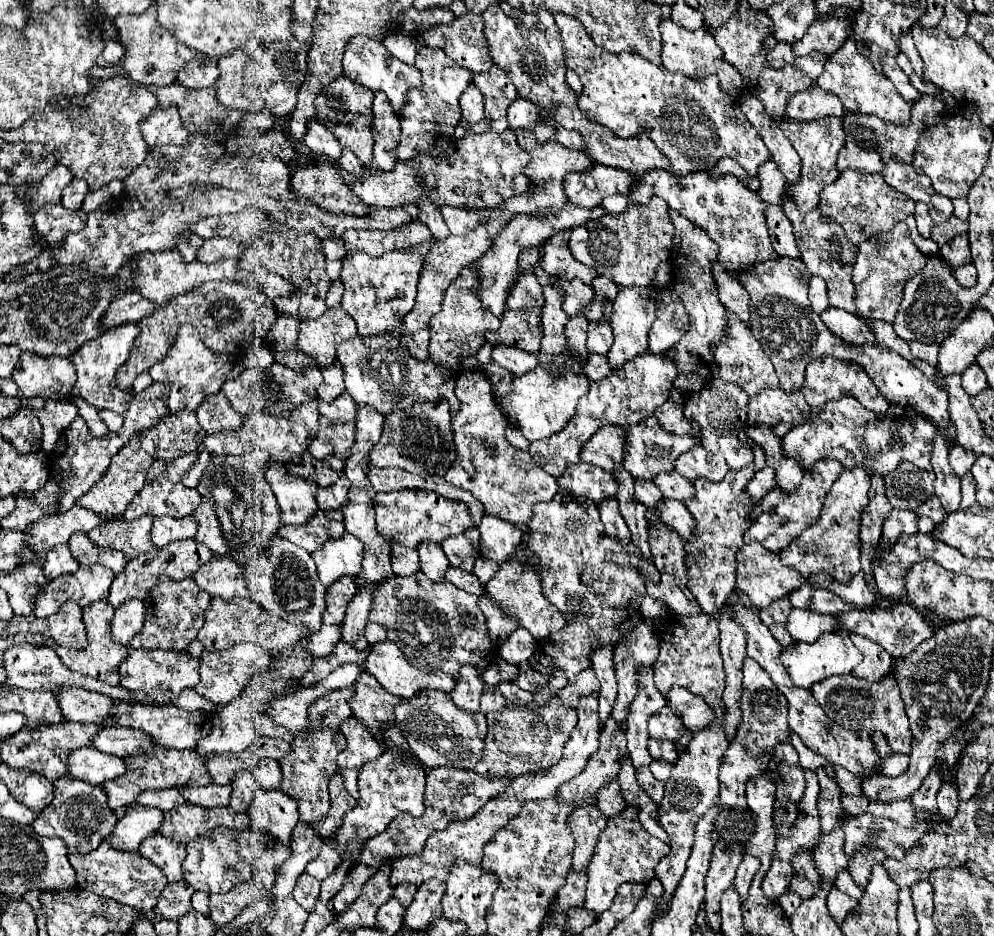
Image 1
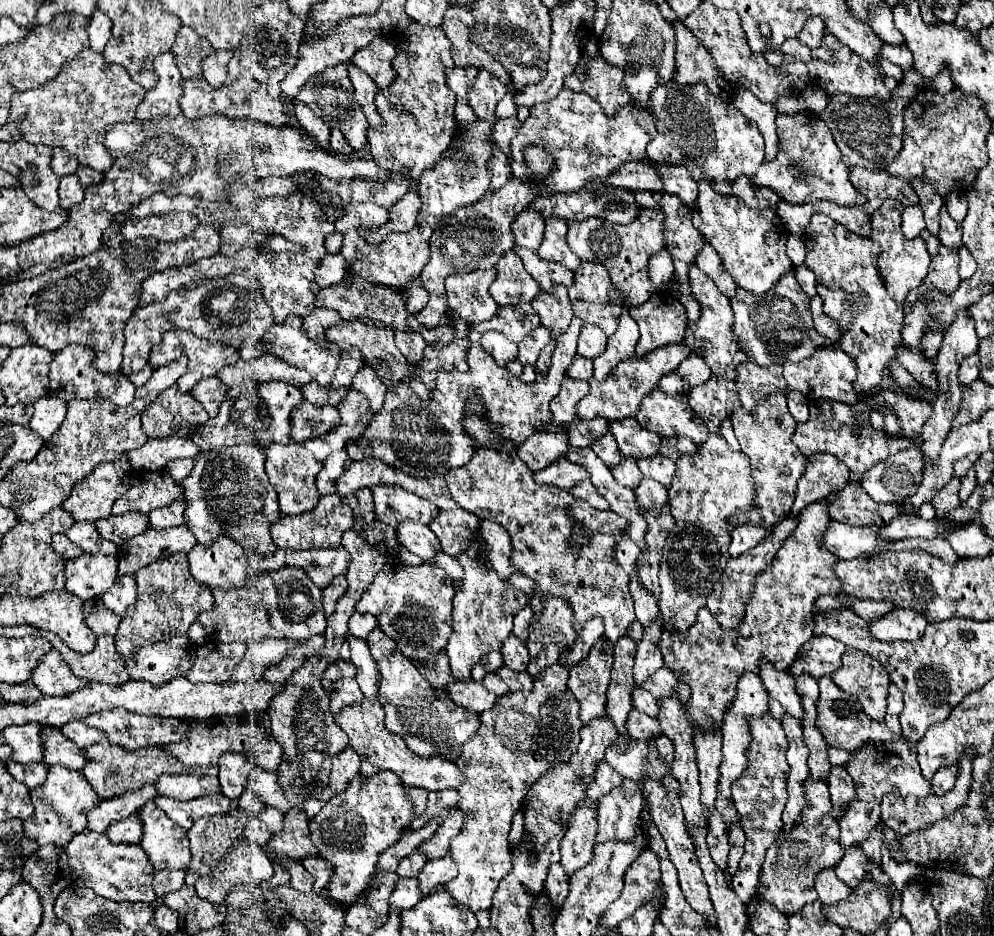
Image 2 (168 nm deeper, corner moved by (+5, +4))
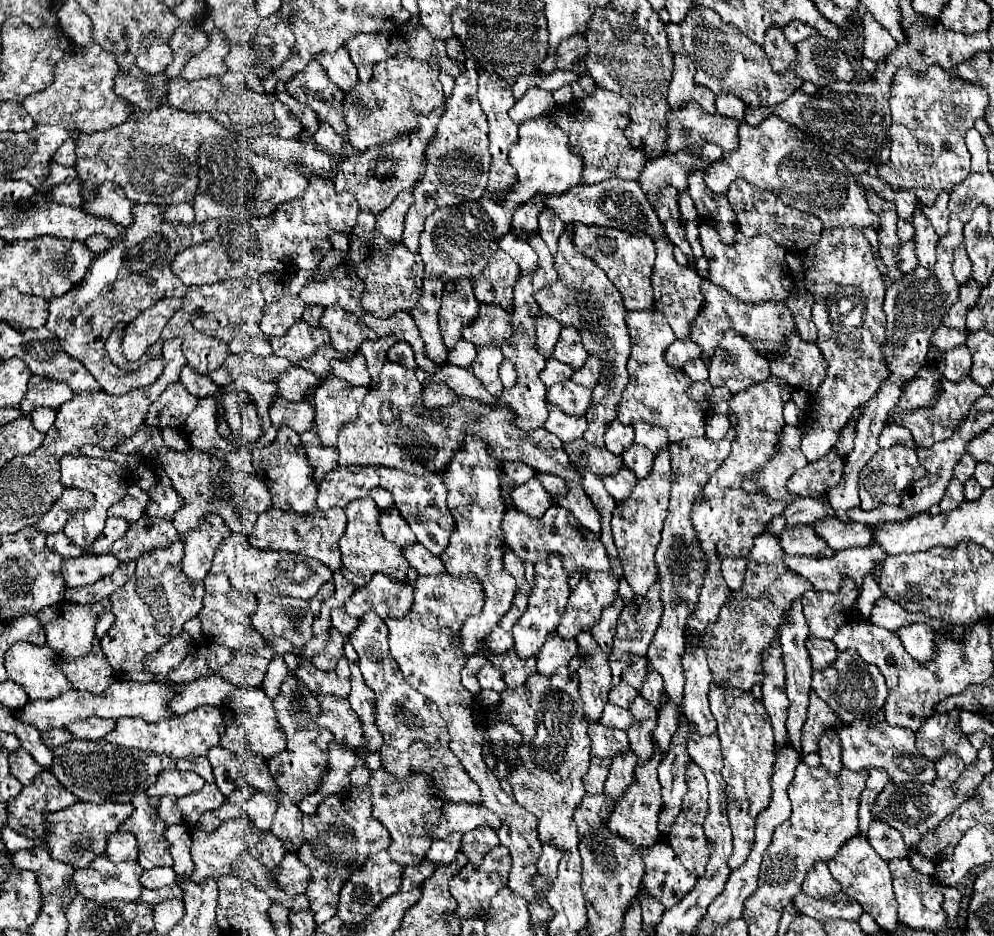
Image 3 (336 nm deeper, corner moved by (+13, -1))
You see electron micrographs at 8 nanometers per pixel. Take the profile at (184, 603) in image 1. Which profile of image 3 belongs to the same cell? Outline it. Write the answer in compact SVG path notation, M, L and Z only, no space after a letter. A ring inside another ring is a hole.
M175 542L165 550L153 550L145 558L137 560L137 570L133 578L117 590L111 600L111 612L115 614L115 624L101 638L101 650L107 656L107 662L113 666L115 680L135 680L149 682L149 674L141 674L143 656L157 652L165 642L181 634L183 624L199 614L203 608L205 588L203 582L189 580L181 570L183 542Z

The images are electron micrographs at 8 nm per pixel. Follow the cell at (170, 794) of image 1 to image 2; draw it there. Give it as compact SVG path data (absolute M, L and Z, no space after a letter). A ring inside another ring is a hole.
M145 785L133 793L123 793L117 795L109 801L101 801L97 807L89 809L87 813L87 829L85 831L97 831L105 833L111 823L117 823L141 809L147 801L157 797L155 785Z

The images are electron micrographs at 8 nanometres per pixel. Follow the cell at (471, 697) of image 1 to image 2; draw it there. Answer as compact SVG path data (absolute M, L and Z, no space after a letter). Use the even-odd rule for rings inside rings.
M475 529L469 549L465 549L465 553L457 555L457 561L461 563L465 575L461 581L455 581L455 597L453 597L453 633L449 637L449 645L447 645L447 655L451 661L451 671L453 677L457 681L471 681L471 667L489 651L497 651L501 649L503 641L507 639L509 631L513 629L513 615L519 613L525 605L527 605L527 597L523 591L515 589L509 579L501 579L497 575L497 571L493 569L493 565L489 563L487 551L485 551L485 541L481 541L481 531Z

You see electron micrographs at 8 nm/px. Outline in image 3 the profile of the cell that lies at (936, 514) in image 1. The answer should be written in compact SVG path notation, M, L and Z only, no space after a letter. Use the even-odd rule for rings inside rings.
M951 480L945 494L943 494L943 500L939 502L939 508L941 512L949 512L949 510L955 510L961 502L963 502L963 484L959 480Z

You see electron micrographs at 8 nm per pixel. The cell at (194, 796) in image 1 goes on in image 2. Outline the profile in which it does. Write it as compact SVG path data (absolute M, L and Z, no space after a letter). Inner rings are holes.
M165 775L155 781L155 787L159 795L173 797L179 801L189 801L221 791L217 777L211 775Z

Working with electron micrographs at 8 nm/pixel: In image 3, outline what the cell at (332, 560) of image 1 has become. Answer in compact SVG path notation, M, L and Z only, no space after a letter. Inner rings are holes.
M231 534L221 548L217 550L215 558L213 558L213 568L211 572L225 572L231 580L231 584L237 590L247 590L247 592L279 592L279 594L287 594L287 596L297 596L303 600L311 600L317 590L331 580L333 572L329 566L299 556L295 552L279 552L279 550L259 550L253 548L247 540L247 536L239 536L239 534Z

